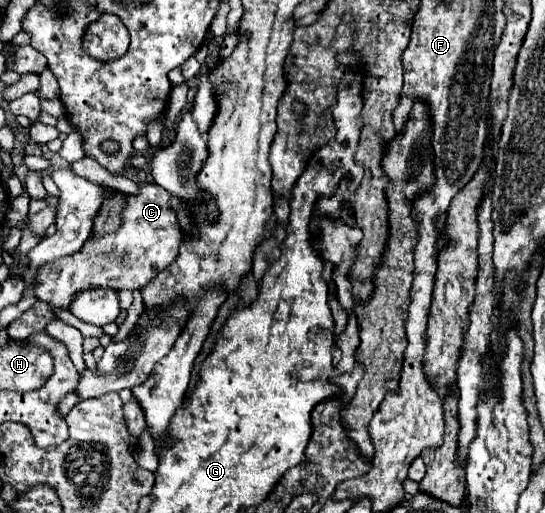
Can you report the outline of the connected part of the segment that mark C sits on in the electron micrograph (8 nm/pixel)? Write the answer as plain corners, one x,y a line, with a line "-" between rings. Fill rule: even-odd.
142,182
140,190
136,194
128,194
124,202
124,210
120,210
120,228
114,232
106,234
90,234
88,242
70,256
58,258
56,262
48,262
48,266
40,266
40,274
36,274
36,300
42,300
54,308
68,310
70,302
76,294
84,290
96,290
96,288
112,288
116,292
120,290
142,290
160,270
164,270
168,264
176,260
178,248
180,248
180,226
176,226
176,210
172,210
172,196
152,184
152,182

